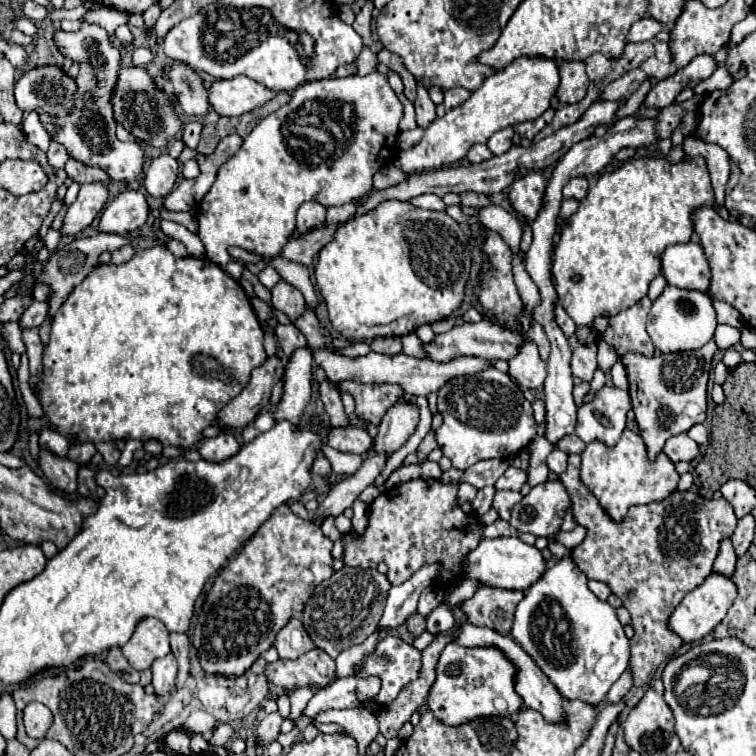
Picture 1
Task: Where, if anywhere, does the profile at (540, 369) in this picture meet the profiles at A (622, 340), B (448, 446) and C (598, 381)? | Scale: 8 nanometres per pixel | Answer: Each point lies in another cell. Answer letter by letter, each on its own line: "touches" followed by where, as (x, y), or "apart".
A: apart
B: touches (515, 381)
C: apart

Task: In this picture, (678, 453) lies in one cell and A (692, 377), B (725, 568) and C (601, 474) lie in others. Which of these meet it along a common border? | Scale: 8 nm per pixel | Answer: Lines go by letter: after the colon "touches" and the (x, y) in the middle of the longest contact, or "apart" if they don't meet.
A: touches (670, 437)
B: apart
C: touches (668, 457)

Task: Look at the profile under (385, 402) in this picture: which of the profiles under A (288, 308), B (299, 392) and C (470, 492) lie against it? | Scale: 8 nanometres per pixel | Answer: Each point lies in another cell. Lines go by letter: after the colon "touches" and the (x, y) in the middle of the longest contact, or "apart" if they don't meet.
A: apart
B: apart
C: apart

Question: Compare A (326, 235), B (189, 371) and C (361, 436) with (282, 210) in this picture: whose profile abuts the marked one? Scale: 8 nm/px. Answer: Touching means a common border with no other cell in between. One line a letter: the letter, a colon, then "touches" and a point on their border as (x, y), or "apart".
A: touches (285, 244)
B: touches (213, 262)
C: apart

